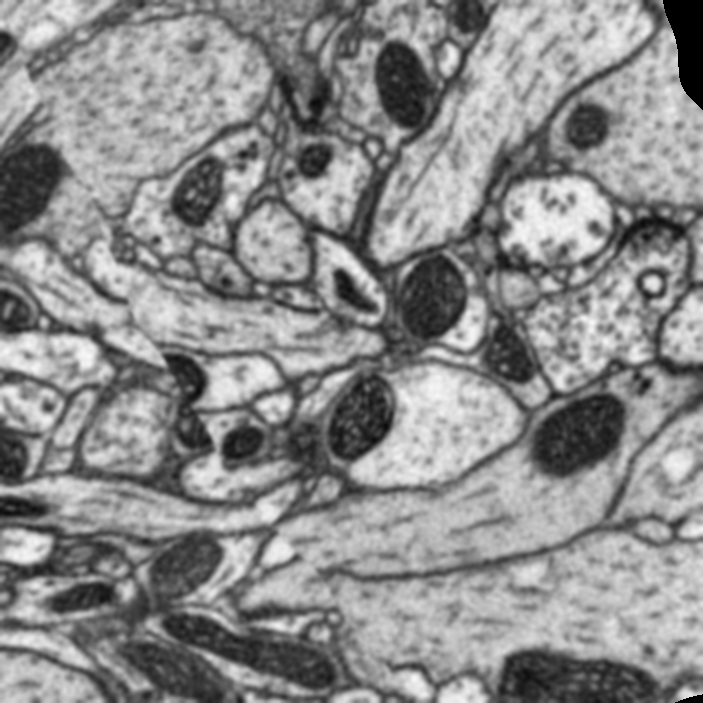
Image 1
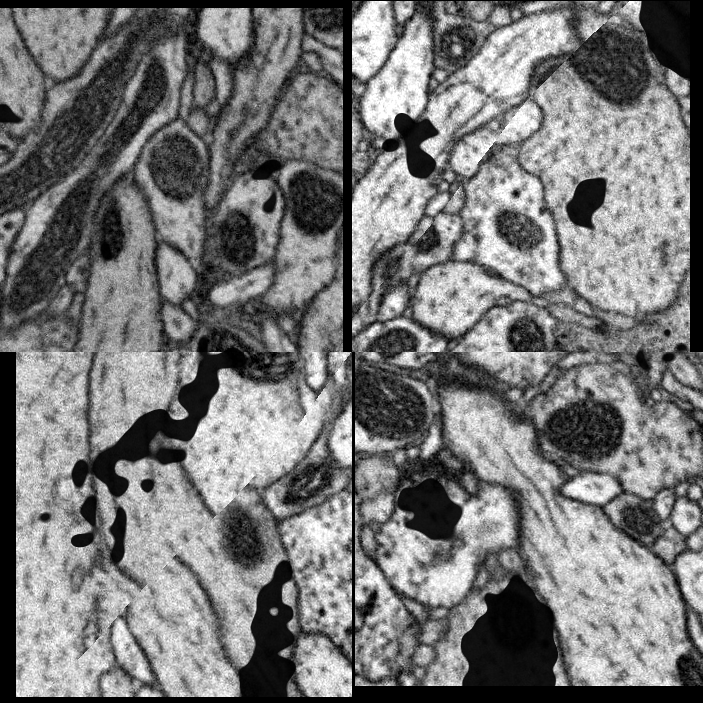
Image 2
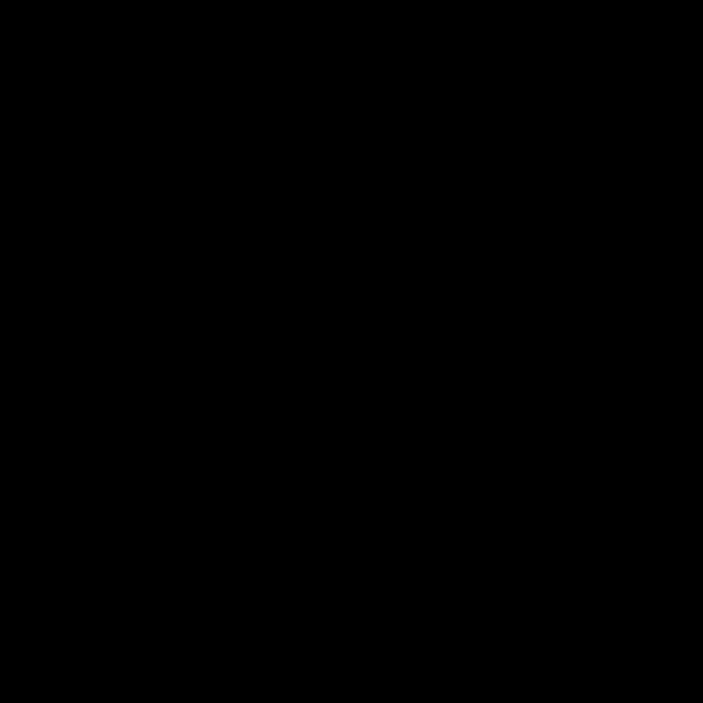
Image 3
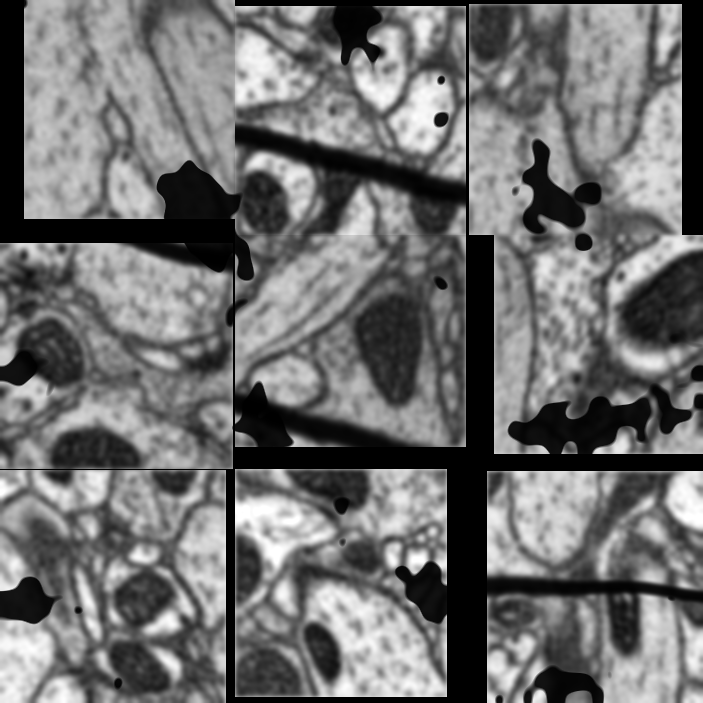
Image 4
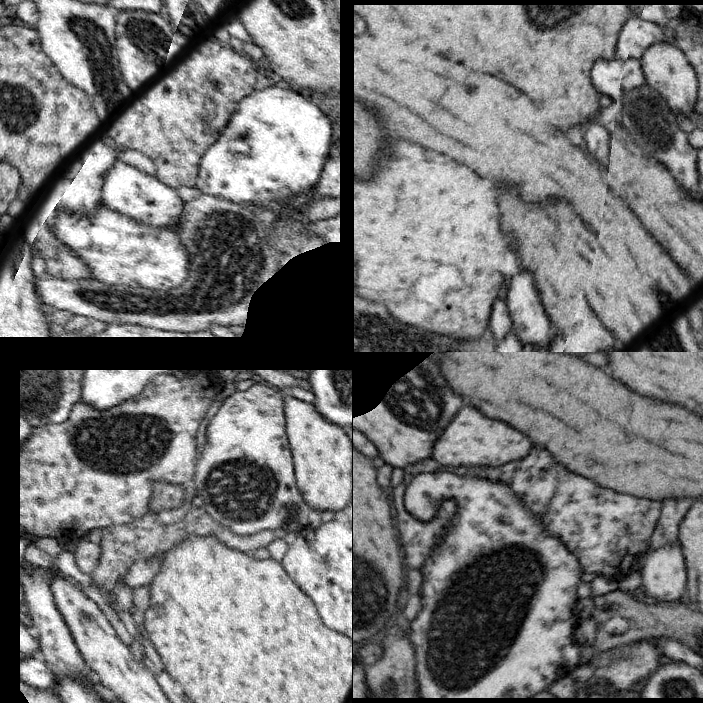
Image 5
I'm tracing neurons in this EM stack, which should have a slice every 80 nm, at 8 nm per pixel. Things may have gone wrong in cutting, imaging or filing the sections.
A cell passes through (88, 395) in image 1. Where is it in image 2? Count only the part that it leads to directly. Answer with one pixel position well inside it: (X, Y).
(335, 66)

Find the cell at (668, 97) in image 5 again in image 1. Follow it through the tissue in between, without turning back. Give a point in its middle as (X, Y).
(353, 702)

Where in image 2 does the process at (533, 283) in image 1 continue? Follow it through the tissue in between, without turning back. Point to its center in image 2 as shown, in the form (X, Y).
(373, 476)

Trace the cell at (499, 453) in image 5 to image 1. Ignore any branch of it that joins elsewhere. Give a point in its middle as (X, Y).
(692, 331)

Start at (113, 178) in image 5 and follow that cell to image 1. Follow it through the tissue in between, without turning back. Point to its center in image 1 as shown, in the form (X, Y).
(23, 406)

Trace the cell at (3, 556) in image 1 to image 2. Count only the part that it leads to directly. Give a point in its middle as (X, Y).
(225, 25)

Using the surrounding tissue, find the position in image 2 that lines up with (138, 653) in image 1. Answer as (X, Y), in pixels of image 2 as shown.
(95, 105)

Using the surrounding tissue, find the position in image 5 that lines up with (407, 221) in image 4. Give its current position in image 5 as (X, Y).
(27, 81)

